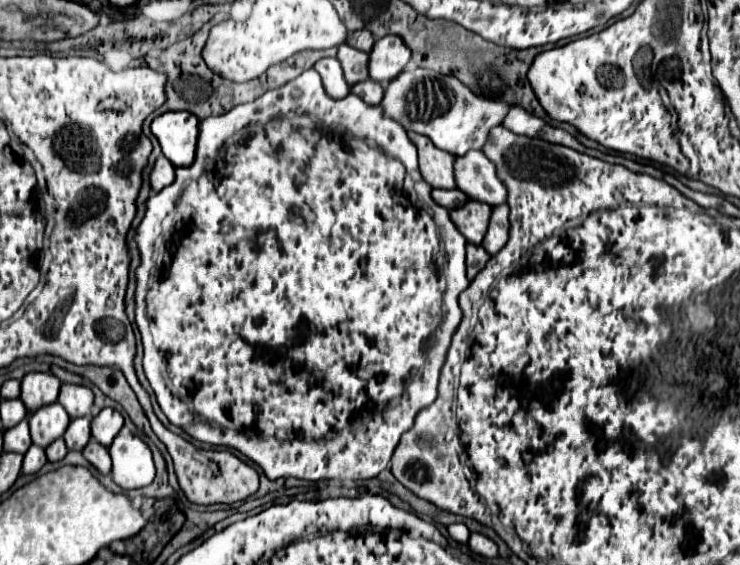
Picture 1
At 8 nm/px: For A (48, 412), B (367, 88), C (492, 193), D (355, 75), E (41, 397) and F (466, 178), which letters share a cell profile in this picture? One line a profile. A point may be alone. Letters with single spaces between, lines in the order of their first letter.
A
B
C F
D
E

